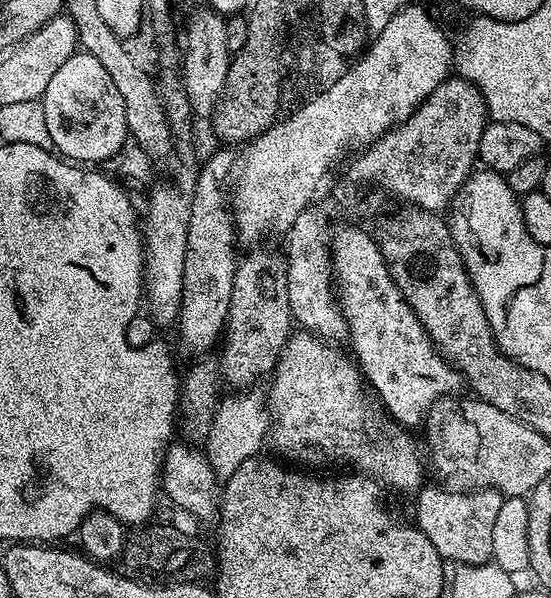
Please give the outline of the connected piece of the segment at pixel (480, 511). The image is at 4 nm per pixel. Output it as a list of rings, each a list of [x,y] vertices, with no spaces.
[[[426,485],[417,492],[418,504],[413,516],[416,526],[428,541],[432,541],[432,545],[436,545],[436,553],[440,553],[447,564],[467,567],[491,562],[492,529],[504,496],[490,487],[450,490],[454,491]]]

